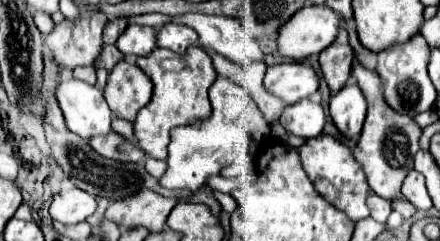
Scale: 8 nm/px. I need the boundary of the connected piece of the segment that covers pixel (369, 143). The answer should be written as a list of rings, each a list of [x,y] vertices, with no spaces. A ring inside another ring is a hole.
[[[354,60],[352,66],[352,74],[358,80],[360,90],[364,92],[364,98],[368,102],[368,114],[366,114],[366,122],[362,128],[362,134],[358,138],[358,146],[354,148],[354,158],[364,166],[366,178],[368,178],[368,186],[372,188],[372,192],[376,192],[378,196],[386,198],[386,200],[404,200],[402,196],[402,182],[408,176],[408,172],[414,168],[412,160],[418,152],[418,138],[420,138],[420,128],[416,126],[416,122],[408,116],[400,116],[396,114],[382,96],[382,80],[374,70],[366,70],[358,64],[358,60]]]

